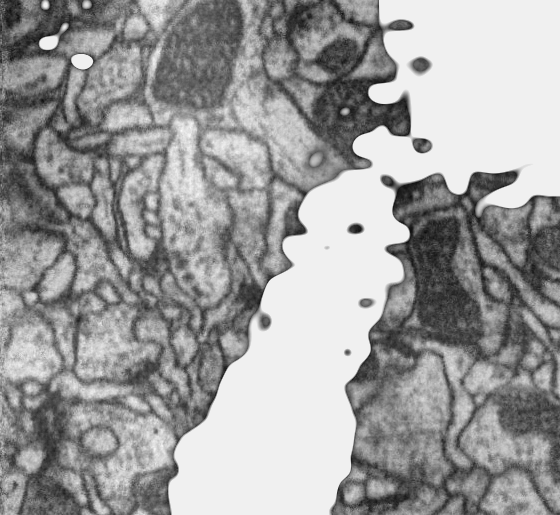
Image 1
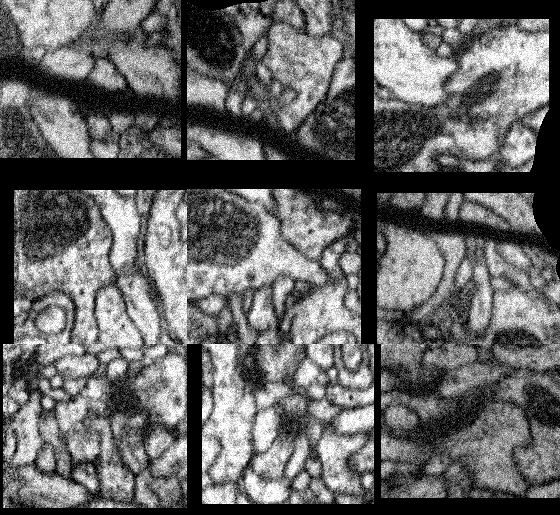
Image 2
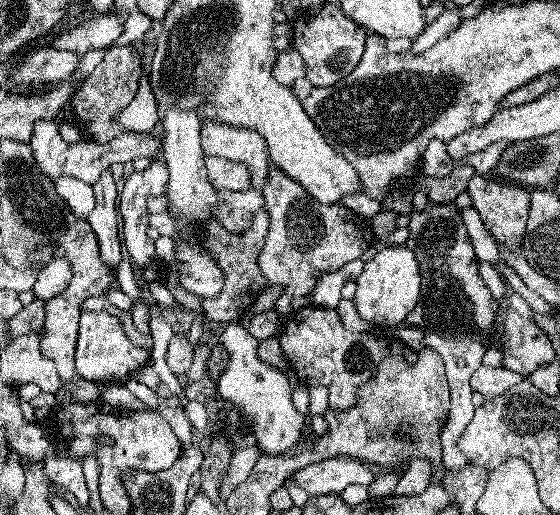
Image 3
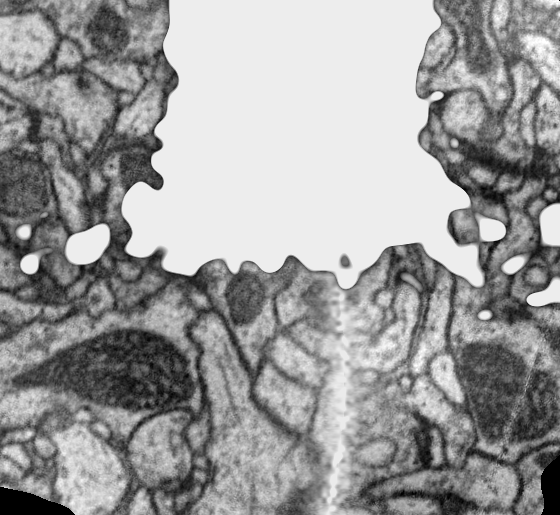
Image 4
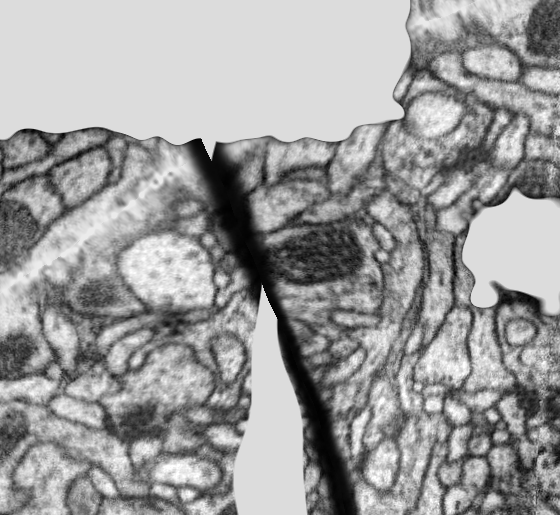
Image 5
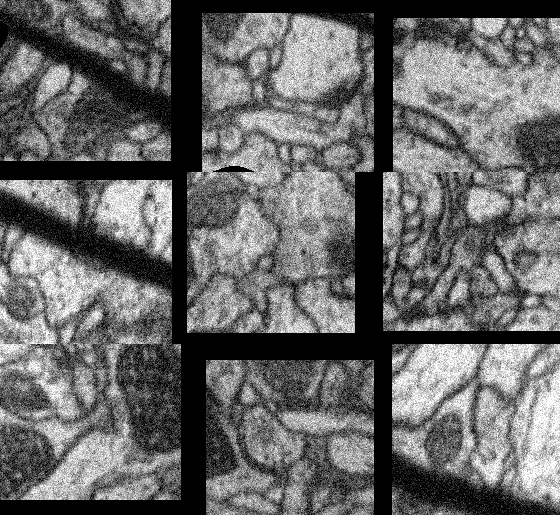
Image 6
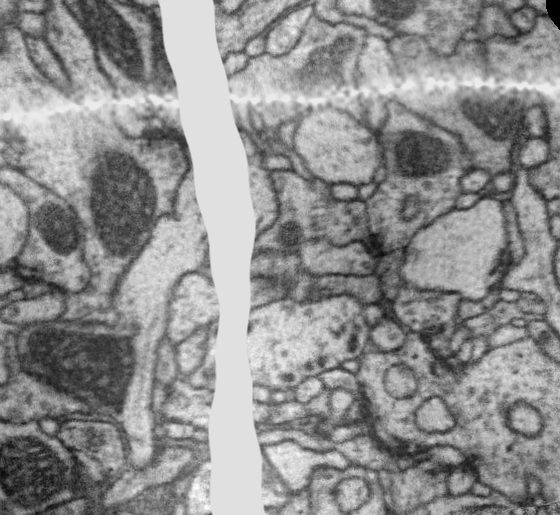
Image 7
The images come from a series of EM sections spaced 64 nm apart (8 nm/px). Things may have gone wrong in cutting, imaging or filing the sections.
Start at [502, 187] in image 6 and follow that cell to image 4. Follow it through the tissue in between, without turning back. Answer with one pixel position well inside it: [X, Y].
[425, 399]

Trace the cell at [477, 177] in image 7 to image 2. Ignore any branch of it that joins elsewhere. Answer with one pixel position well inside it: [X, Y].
[319, 350]

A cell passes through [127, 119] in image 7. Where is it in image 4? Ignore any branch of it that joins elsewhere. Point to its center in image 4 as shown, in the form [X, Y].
[99, 297]

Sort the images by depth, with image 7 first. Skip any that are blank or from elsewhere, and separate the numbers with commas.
7, 6, 1, 3, 4, 5, 2

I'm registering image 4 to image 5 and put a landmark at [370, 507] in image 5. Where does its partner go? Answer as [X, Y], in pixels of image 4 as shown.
[468, 68]

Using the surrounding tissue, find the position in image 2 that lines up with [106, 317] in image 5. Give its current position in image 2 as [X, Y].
[444, 319]

